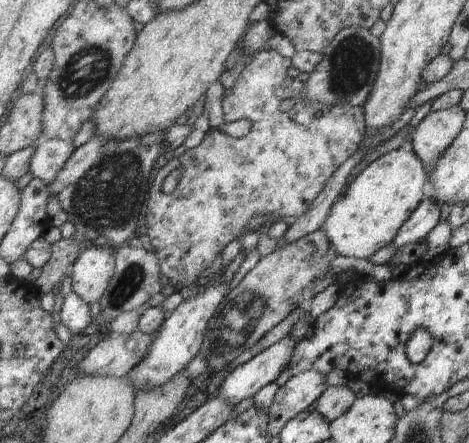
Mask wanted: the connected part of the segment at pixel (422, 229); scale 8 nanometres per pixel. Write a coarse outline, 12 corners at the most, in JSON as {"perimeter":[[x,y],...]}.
{"perimeter":[[425,197],[401,224],[395,251],[428,239],[440,222],[438,206]]}

